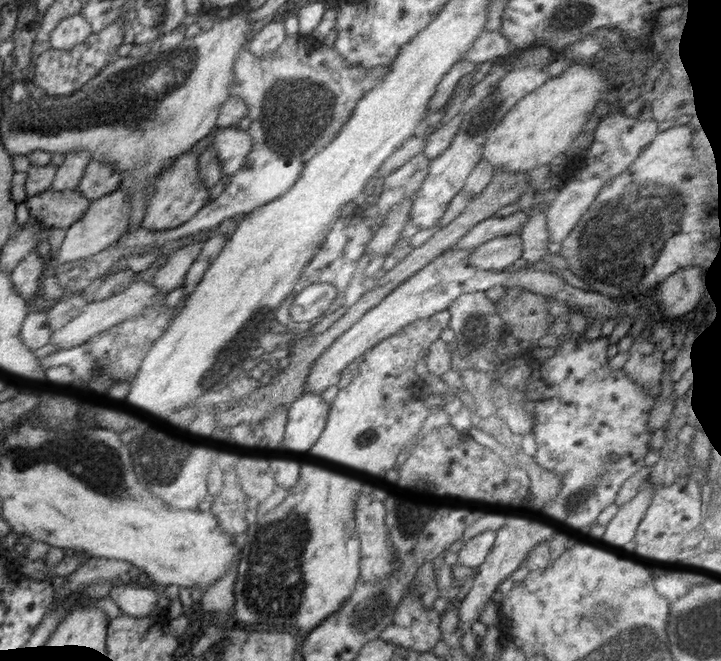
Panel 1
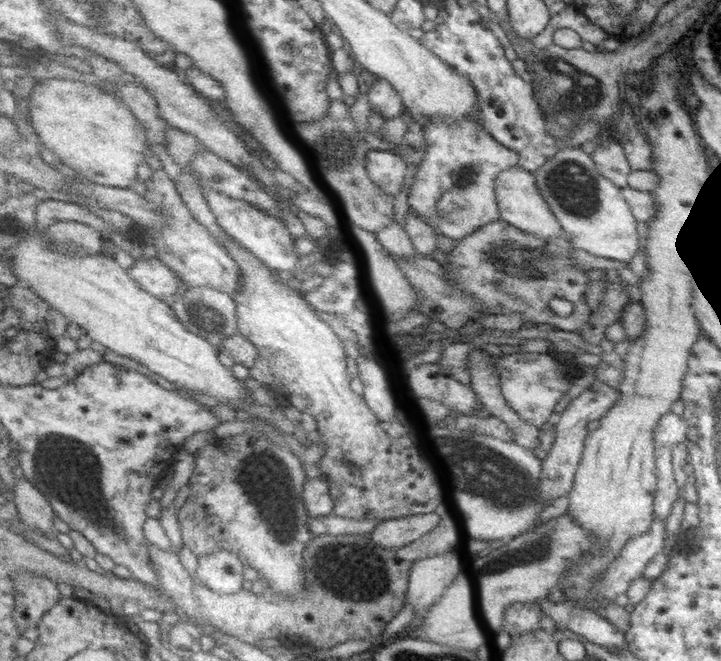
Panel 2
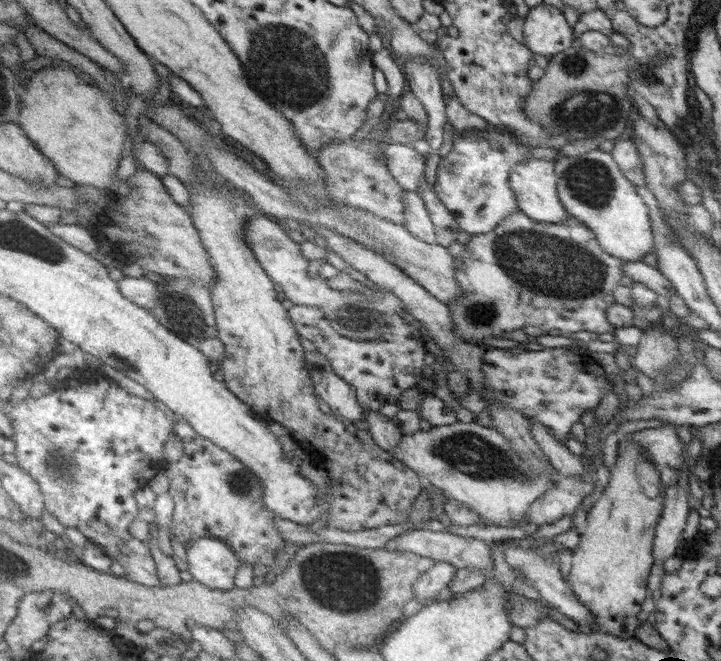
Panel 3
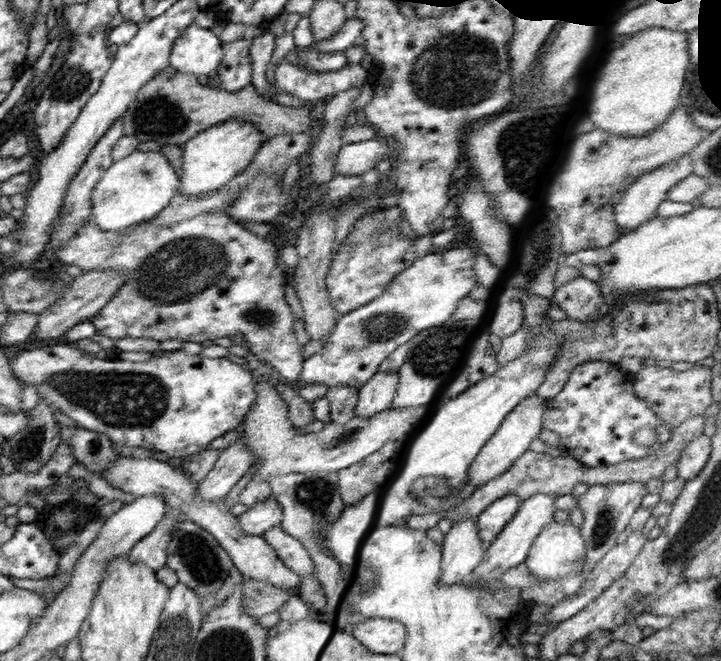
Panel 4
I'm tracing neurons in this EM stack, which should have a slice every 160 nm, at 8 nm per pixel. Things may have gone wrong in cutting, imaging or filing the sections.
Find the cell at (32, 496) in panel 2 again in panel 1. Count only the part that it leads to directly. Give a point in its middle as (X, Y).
(621, 530)

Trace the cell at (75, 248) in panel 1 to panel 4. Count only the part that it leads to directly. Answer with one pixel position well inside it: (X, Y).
(212, 159)

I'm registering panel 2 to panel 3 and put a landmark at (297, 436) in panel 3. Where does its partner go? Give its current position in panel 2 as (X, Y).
(320, 417)

